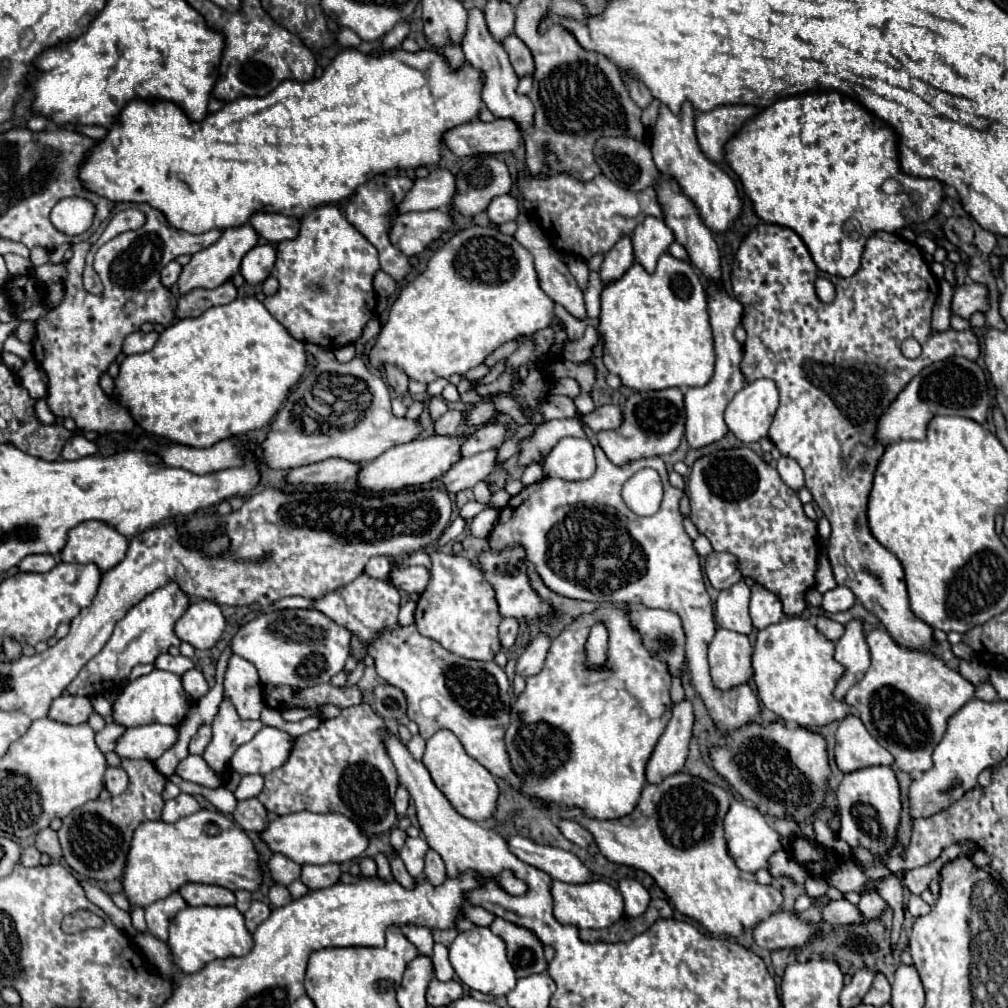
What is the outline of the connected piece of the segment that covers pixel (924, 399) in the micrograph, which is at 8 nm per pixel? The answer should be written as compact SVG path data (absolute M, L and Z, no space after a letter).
M953 356L927 366L907 384L907 388L881 416L877 424L877 438L883 444L891 444L897 440L923 440L927 434L927 424L935 416L961 416L985 424L989 408L991 396L983 368L977 362Z

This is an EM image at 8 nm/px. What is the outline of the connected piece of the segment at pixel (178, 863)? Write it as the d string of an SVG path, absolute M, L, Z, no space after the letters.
M199 810L173 824L163 820L143 822L133 836L127 868L123 874L123 888L131 904L149 906L177 892L187 882L215 884L227 890L257 892L263 884L263 870L259 852L251 838L221 812Z

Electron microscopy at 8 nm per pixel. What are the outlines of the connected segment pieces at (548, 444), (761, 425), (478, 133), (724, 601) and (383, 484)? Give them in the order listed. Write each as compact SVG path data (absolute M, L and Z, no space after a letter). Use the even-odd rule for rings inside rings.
M571 418L571 420L551 420L551 422L541 424L537 428L537 432L529 440L523 440L521 442L519 464L527 466L531 462L541 460L565 436L587 438L585 436L585 430L583 430L583 424L577 418Z
M769 378L753 380L729 402L725 422L741 442L757 442L767 436L777 406L779 390L775 382Z
M473 120L455 126L443 134L443 144L455 156L477 156L477 154L499 154L513 152L521 144L521 130L513 120L493 120L485 124Z
M741 580L729 590L723 590L715 602L715 622L719 628L739 634L751 634L753 622L749 616L751 588Z
M457 434L457 436L429 436L429 438L419 438L407 444L399 444L379 458L375 458L369 464L363 464L359 472L359 486L383 492L383 490L405 490L405 488L415 488L421 484L435 482L441 474L445 474L453 464L461 460L461 442L465 442L467 434Z

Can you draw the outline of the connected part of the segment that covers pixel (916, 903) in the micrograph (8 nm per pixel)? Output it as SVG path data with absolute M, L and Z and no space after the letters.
M911 896L909 898L909 904L907 904L907 910L911 912L911 916L923 916L923 914L927 914L929 910L931 910L931 906L927 904L927 902L923 902L923 898L921 896Z

